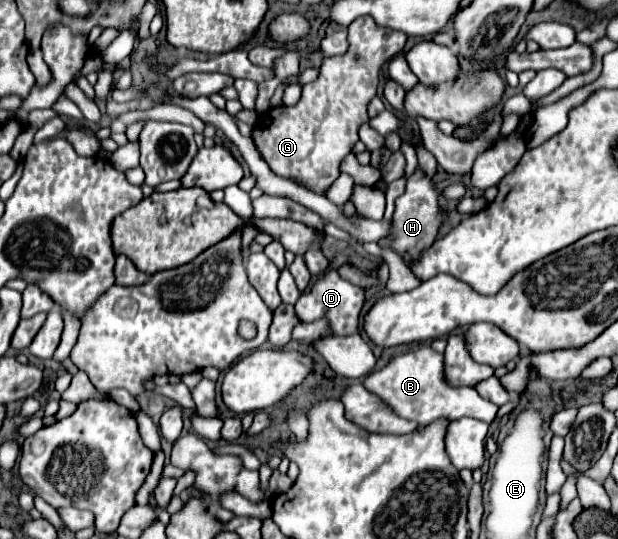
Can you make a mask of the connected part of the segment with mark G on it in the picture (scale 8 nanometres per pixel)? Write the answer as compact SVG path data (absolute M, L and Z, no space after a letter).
M358 17L348 27L350 49L338 57L326 57L320 65L318 79L302 87L302 99L294 107L274 107L260 115L252 139L270 169L280 177L294 177L304 187L324 193L338 179L338 165L358 141L360 125L368 123L368 103L376 95L380 69L388 59L398 55L406 45L402 31L378 27L374 19Z

